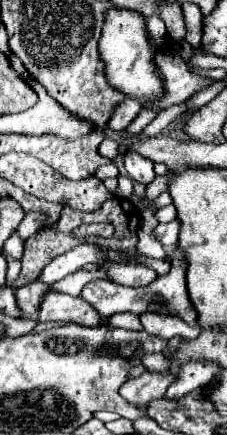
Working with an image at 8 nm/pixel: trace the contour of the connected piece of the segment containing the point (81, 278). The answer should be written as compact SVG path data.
M78 270L66 276L66 278L54 283L51 286L51 288L58 292L78 297L80 296L83 287L88 282L99 279L109 280L108 275L104 274L104 270L97 271Z

